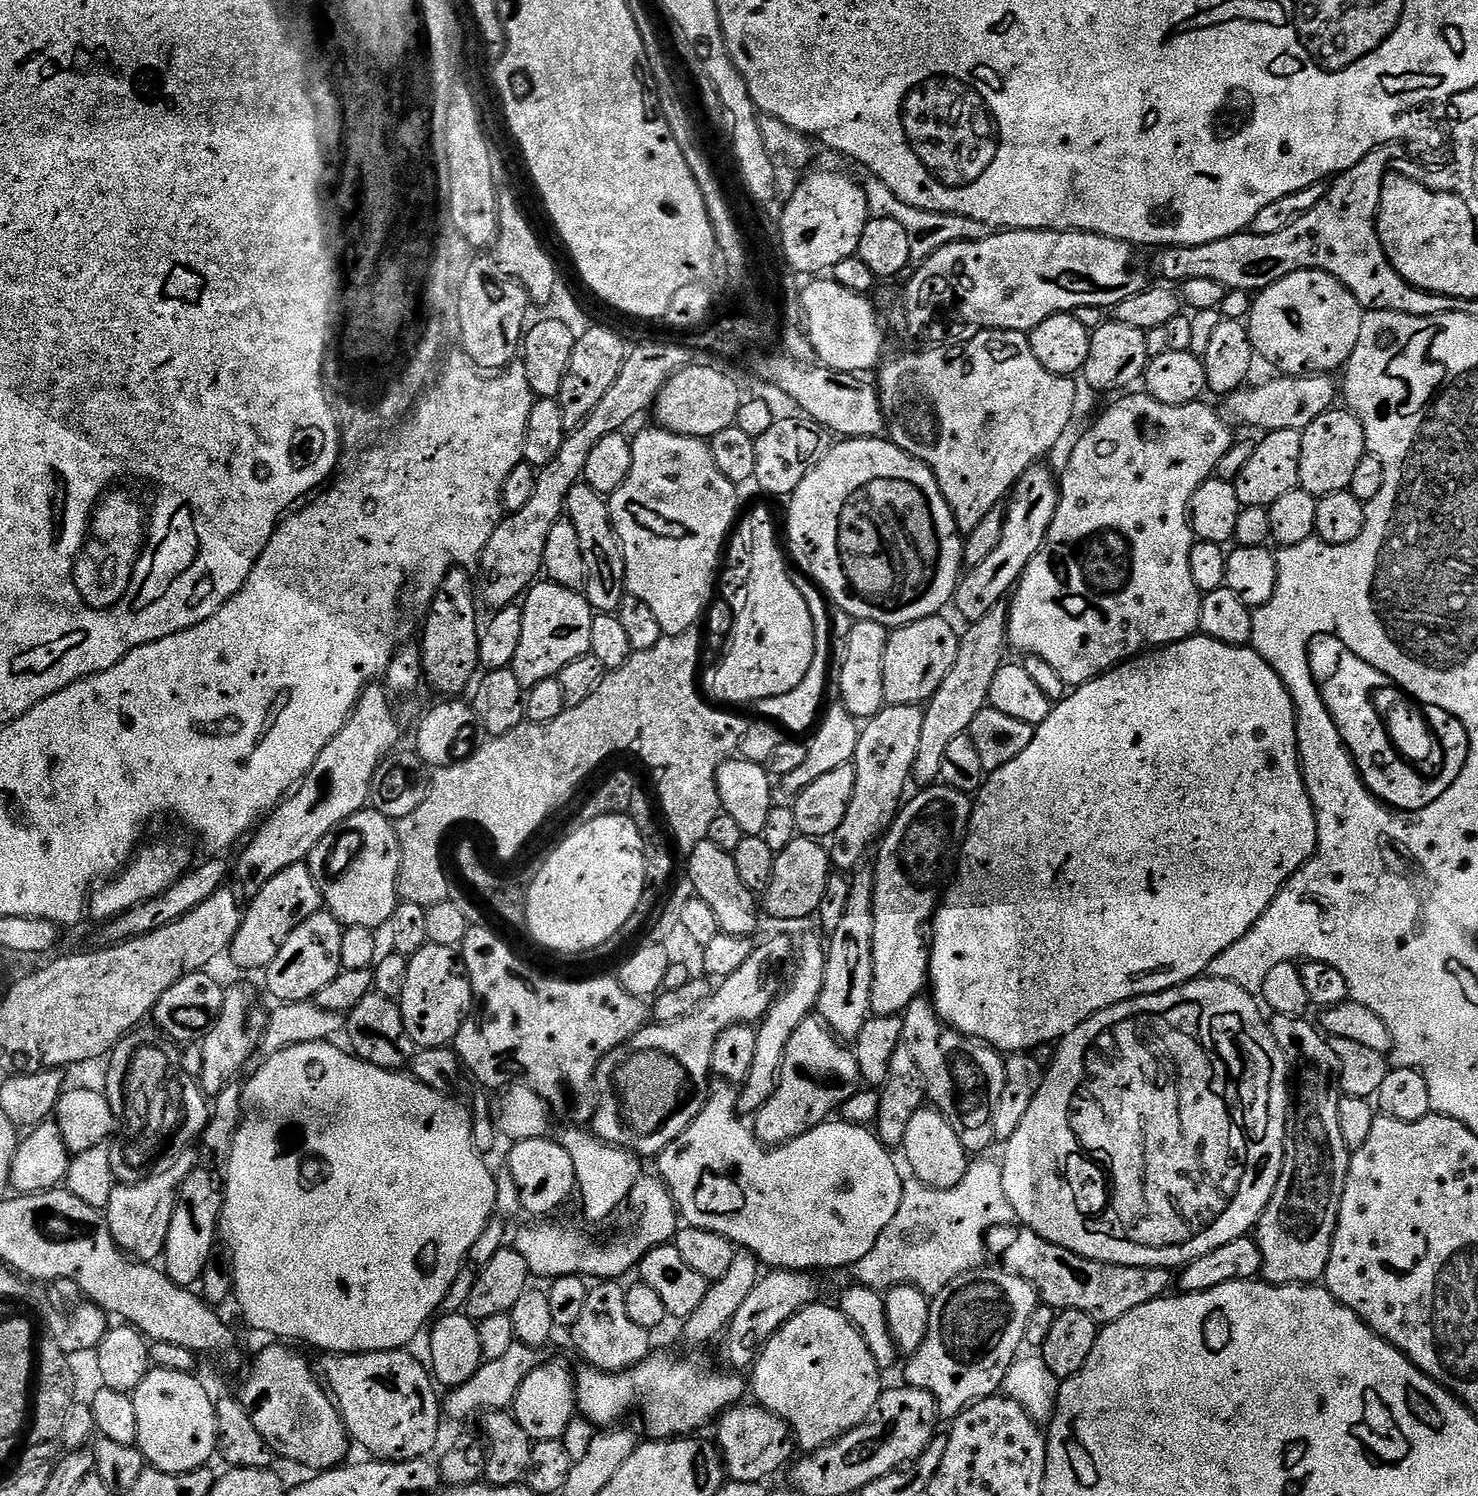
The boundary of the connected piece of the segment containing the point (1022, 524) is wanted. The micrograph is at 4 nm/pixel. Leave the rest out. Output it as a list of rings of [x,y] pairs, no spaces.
[[[1037,462],[1024,471],[1006,504],[1002,542],[998,542],[998,546],[994,546],[994,554],[990,554],[986,562],[971,569],[956,588],[954,608],[965,616],[965,621],[982,618],[982,614],[1002,603],[1020,583],[1020,576],[1026,570],[1030,558],[1034,558],[1034,554],[1038,554],[1038,550],[1044,545],[1059,501],[1060,489],[1052,468]]]

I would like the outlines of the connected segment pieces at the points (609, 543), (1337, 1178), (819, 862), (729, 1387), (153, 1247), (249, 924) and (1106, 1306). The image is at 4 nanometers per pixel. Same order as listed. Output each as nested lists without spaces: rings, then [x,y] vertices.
[[[578,483],[566,494],[564,503],[566,518],[578,530],[578,543],[582,545],[582,562],[586,562],[585,585],[582,589],[583,595],[588,598],[588,605],[597,613],[612,614],[615,613],[617,606],[622,602],[626,594],[626,585],[624,582],[624,552],[620,548],[620,539],[616,536],[616,531],[612,528],[612,515],[608,509],[608,500],[601,496],[599,492],[593,490],[589,484]]]
[[[1273,1015],[1270,1023],[1274,1042],[1278,1042],[1286,1058],[1291,1081],[1290,1099],[1284,1139],[1284,1165],[1278,1186],[1254,1229],[1254,1239],[1262,1250],[1262,1276],[1269,1284],[1316,1284],[1323,1281],[1324,1271],[1330,1262],[1340,1203],[1352,1161],[1346,1142],[1342,1142],[1342,1129],[1338,1127],[1338,1102],[1342,1095],[1338,1083],[1340,1067],[1329,1037],[1313,1021],[1312,1025],[1304,1016]]]
[[[797,835],[786,850],[776,853],[774,878],[770,878],[770,886],[762,893],[763,911],[765,908],[774,919],[804,920],[819,913],[826,882],[834,872],[829,849],[820,844],[823,843],[819,839]]]
[[[653,1351],[641,1364],[626,1372],[601,1372],[591,1366],[581,1367],[576,1376],[579,1415],[597,1426],[612,1426],[631,1408],[640,1408],[644,1428],[654,1440],[684,1438],[713,1423],[746,1396],[746,1380],[731,1371],[715,1372],[699,1368],[692,1360],[675,1360],[668,1352]]]
[[[194,1148],[184,1149],[172,1158],[174,1160],[166,1168],[161,1167],[149,1173],[138,1183],[119,1183],[111,1191],[110,1200],[104,1209],[105,1224],[116,1245],[139,1263],[152,1264],[163,1255],[166,1234],[169,1233],[170,1219],[173,1218],[180,1186],[202,1162],[201,1153],[198,1150],[197,1152]]]
[[[307,863],[286,866],[270,882],[266,882],[250,903],[244,908],[244,917],[238,926],[238,934],[234,934],[234,942],[230,949],[230,957],[240,968],[248,972],[256,972],[267,969],[274,958],[278,958],[278,950],[282,950],[282,942],[290,938],[293,930],[306,918],[310,918],[315,912],[321,911],[322,897],[320,886],[312,877],[312,870]]]
[[[1020,1230],[1009,1242],[1002,1264],[1009,1272],[1030,1282],[1043,1303],[1057,1310],[1082,1310],[1100,1326],[1112,1324],[1146,1302],[1161,1299],[1174,1284],[1169,1269],[1099,1264],[1097,1260],[1082,1258],[1031,1230]]]

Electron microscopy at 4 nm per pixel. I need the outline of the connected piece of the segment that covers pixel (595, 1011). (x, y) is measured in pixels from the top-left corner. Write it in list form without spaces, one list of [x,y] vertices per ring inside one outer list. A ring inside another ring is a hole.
[[[469,927],[466,938],[460,943],[458,955],[464,965],[465,973],[469,982],[472,983],[472,998],[475,1004],[474,1012],[480,1015],[480,1020],[465,1019],[463,1026],[458,1030],[454,1041],[454,1051],[460,1057],[460,1063],[480,1084],[485,1084],[488,1088],[503,1090],[513,1082],[519,1082],[530,1086],[544,1099],[549,1106],[551,1115],[559,1118],[561,1116],[564,1122],[571,1122],[576,1126],[584,1126],[591,1121],[594,1111],[594,1081],[596,1079],[596,1068],[600,1064],[600,1059],[617,1048],[618,1045],[624,1044],[635,1032],[645,1027],[650,1020],[650,1008],[647,1003],[639,996],[632,996],[623,986],[620,985],[619,979],[612,978],[607,980],[606,977],[600,976],[597,980],[551,980],[548,976],[543,976],[540,972],[535,972],[532,968],[527,968],[518,957],[512,953],[512,948],[504,940],[499,940],[494,933],[488,928]]]

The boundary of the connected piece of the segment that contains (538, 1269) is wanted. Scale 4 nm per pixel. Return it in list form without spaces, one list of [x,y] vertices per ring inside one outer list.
[[[641,1175],[640,1181],[632,1187],[627,1198],[627,1203],[632,1204],[632,1216],[636,1219],[636,1225],[629,1232],[624,1232],[605,1244],[599,1244],[586,1233],[579,1232],[576,1228],[567,1228],[564,1224],[532,1222],[529,1228],[522,1229],[516,1236],[514,1247],[518,1254],[522,1254],[522,1258],[526,1258],[529,1273],[533,1277],[582,1276],[596,1282],[619,1281],[624,1278],[620,1276],[626,1275],[631,1268],[633,1271],[639,1265],[651,1248],[669,1243],[678,1231],[676,1203],[659,1175],[651,1175]]]

